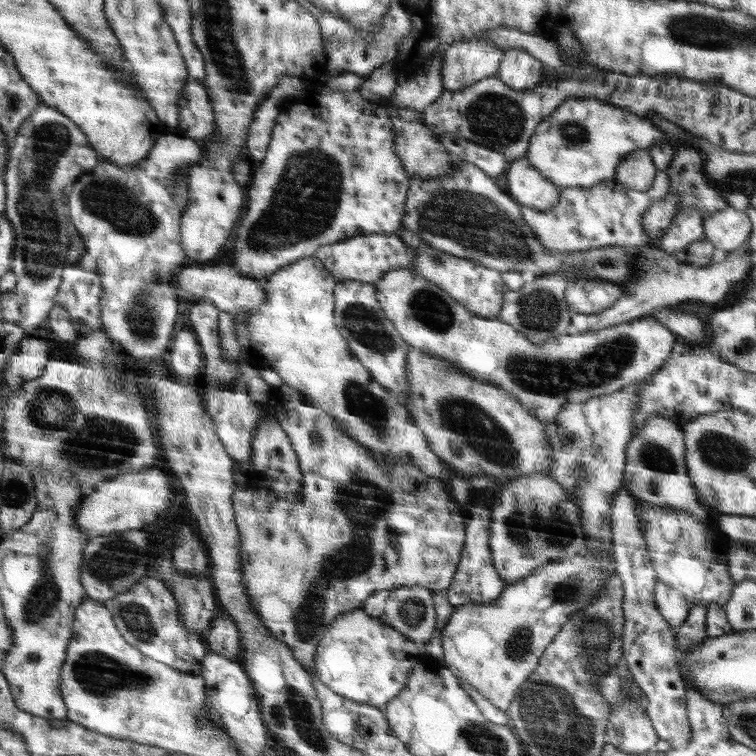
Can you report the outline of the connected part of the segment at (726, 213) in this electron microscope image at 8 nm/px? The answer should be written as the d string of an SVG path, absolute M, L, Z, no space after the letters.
M729 204L726 209L704 218L704 221L705 237L716 248L727 253L743 248L753 232L749 216Z

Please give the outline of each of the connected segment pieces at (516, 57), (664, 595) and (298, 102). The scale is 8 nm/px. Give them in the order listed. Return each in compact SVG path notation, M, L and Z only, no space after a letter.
M508 48L502 56L496 76L513 89L536 88L542 81L544 64L519 48Z
M658 580L656 590L656 603L662 616L669 622L674 629L682 626L689 618L692 604L681 591Z
M323 87L322 90L313 94L312 92L302 92L295 98L288 110L278 115L276 125L274 125L272 136L264 158L260 166L252 172L251 185L247 190L247 207L245 218L238 224L236 238L232 244L231 266L243 277L254 279L256 282L266 279L270 275L298 259L313 257L322 246L334 245L336 242L348 241L350 238L362 237L363 235L380 233L390 234L401 230L401 219L405 213L405 201L408 195L410 178L406 175L406 168L402 166L402 158L398 158L396 144L394 144L395 127L389 118L389 112L385 103L368 101L356 91L341 91L340 89L329 89Z

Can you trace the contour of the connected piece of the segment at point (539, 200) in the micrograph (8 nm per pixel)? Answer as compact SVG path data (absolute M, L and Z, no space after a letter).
M514 158L508 166L505 174L506 180L502 178L502 182L506 184L508 182L507 190L510 190L510 194L517 198L523 206L528 206L531 210L547 212L554 209L557 203L560 201L560 190L549 179L546 179L541 174L540 170L536 170L534 166L530 166L528 158Z

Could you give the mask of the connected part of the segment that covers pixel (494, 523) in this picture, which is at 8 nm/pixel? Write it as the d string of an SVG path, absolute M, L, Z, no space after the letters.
M528 473L506 482L496 490L496 502L491 509L490 555L498 571L498 577L506 584L514 584L529 577L534 569L541 568L549 562L569 559L586 553L586 540L582 531L582 509L576 497L570 497L566 489L550 475Z

